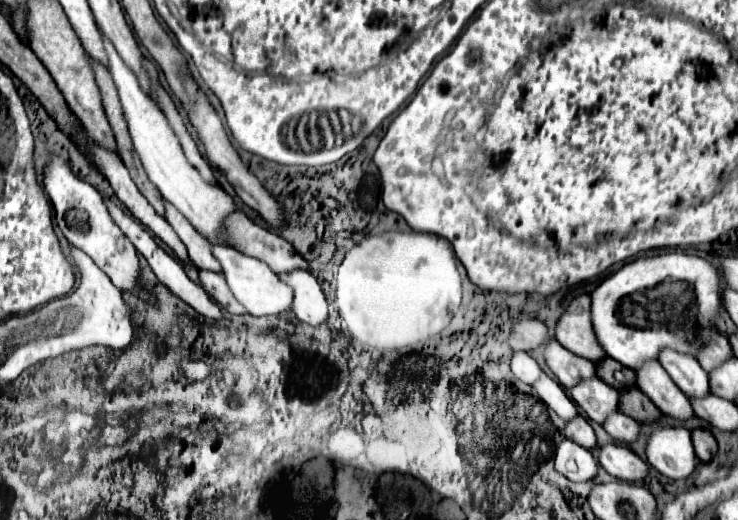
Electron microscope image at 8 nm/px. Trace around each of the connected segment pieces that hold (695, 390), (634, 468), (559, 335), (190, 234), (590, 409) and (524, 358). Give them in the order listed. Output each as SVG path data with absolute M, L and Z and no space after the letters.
M662 352L660 364L688 398L702 398L710 394L708 372L702 370L698 360L694 360L692 356L678 356L678 352Z
M614 442L600 448L598 462L610 476L624 482L640 482L648 476L648 464L640 460L628 446Z
M582 294L572 300L566 314L556 324L556 340L572 354L598 362L606 358L602 344L596 340L590 318L590 296Z
M164 202L164 206L166 206L166 220L168 220L168 224L174 228L174 232L180 236L180 240L186 244L188 254L190 254L194 266L200 268L200 270L222 272L220 262L218 262L218 260L214 258L214 254L212 254L212 244L210 244L204 236L200 236L200 234L188 224L188 220L186 220L184 216L180 216L180 212L178 212L174 206L170 206L168 202Z
M582 380L570 390L572 400L588 414L590 420L604 424L606 416L618 410L618 396L620 392L602 384L602 380Z
M516 352L512 356L512 372L518 380L532 386L540 378L542 368L538 366L538 362L528 352Z

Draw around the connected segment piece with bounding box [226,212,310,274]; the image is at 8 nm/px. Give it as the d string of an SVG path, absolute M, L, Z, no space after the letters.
M234 212L226 218L228 240L246 256L266 262L276 274L292 270L308 270L308 262L280 234L254 224L244 212Z

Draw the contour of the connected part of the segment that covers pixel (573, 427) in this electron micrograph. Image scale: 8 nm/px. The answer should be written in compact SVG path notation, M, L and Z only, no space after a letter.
M576 416L572 422L566 422L566 438L576 442L576 444L580 444L586 450L596 448L594 430L582 416Z

